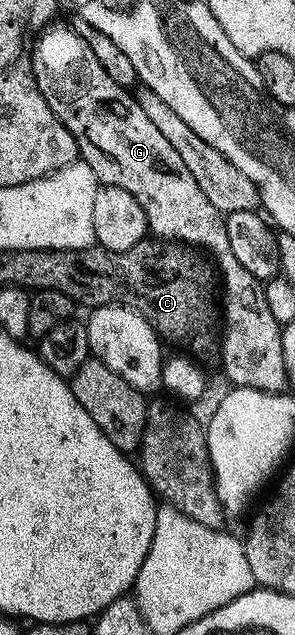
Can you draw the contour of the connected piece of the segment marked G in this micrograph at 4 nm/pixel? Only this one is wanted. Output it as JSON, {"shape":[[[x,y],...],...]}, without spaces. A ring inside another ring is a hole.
{"shape":[[[63,23],[63,25],[51,25],[43,34],[38,34],[37,40],[33,45],[33,56],[31,59],[31,69],[35,72],[35,82],[39,86],[41,95],[48,101],[49,107],[53,111],[53,115],[60,120],[60,122],[67,128],[75,137],[76,147],[78,149],[78,156],[86,161],[88,167],[95,172],[95,178],[100,185],[116,185],[125,191],[129,191],[129,195],[133,195],[137,199],[137,203],[142,207],[147,220],[147,228],[152,234],[156,233],[159,237],[168,237],[169,240],[182,243],[184,246],[192,247],[191,245],[200,245],[203,249],[211,249],[211,253],[215,256],[215,261],[219,264],[218,272],[221,277],[231,277],[231,256],[235,254],[235,250],[231,248],[231,237],[229,236],[229,229],[223,226],[225,221],[224,214],[217,211],[217,207],[213,207],[213,203],[209,203],[209,199],[205,199],[205,191],[201,191],[201,187],[197,187],[197,179],[189,171],[187,166],[186,156],[166,137],[165,134],[159,130],[159,125],[130,97],[128,90],[118,85],[113,78],[106,73],[105,67],[98,62],[96,55],[90,50],[89,45],[85,39],[81,37],[71,28],[70,24]]]}

